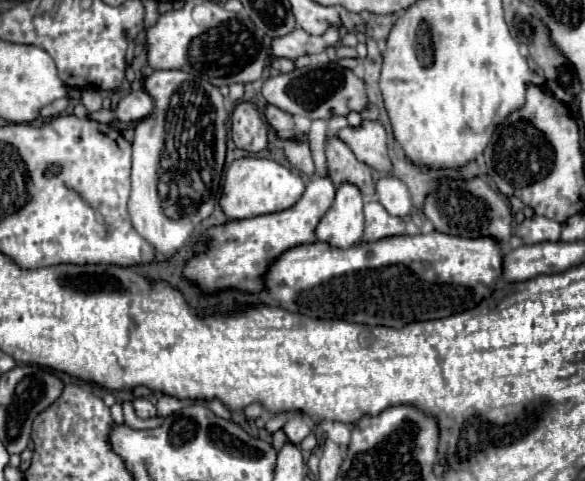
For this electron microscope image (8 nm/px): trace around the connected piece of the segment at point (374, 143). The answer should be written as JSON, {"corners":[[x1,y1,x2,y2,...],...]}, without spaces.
{"corners":[[363,120,363,124,357,128,347,126,339,130,337,138,345,142,367,166,379,172,391,170,391,160,387,156,387,134,379,120]]}

